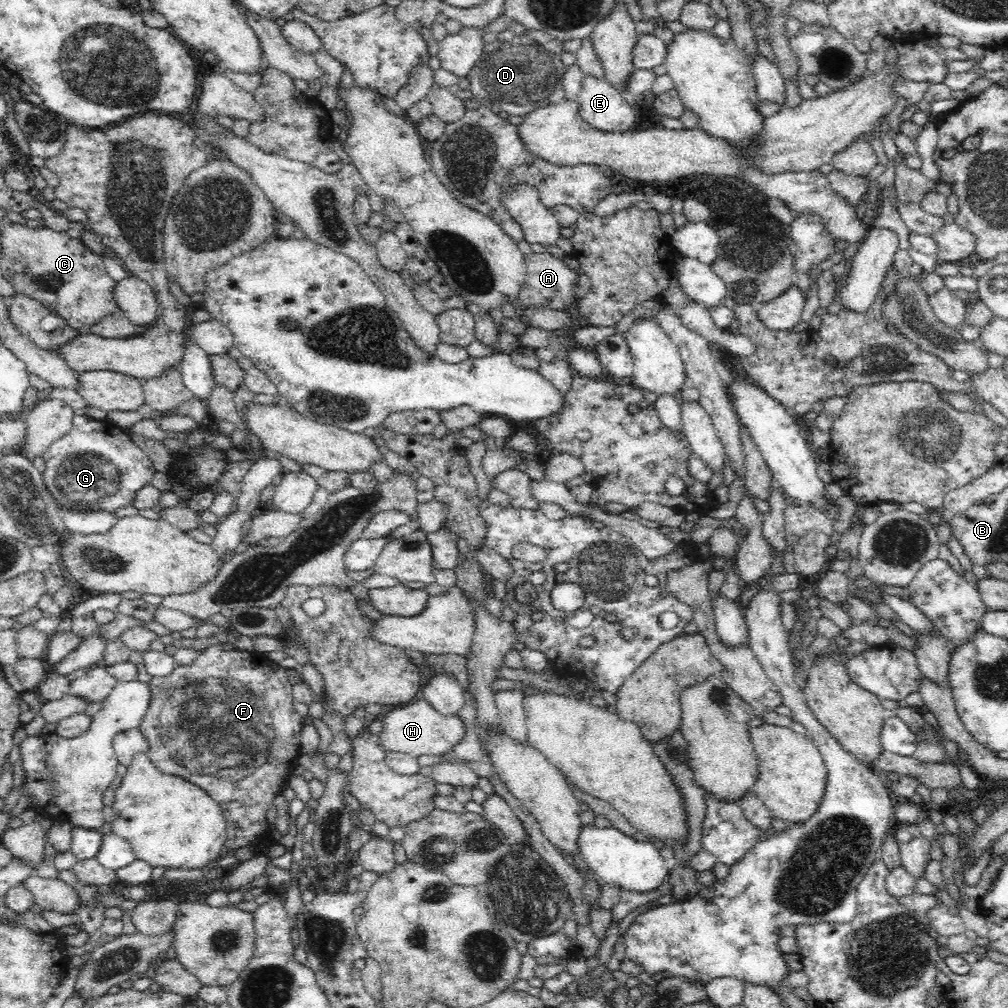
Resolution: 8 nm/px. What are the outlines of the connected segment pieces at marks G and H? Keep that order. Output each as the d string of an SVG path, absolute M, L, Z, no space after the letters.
M75 414L70 432L52 442L42 457L46 464L43 472L46 488L52 493L57 504L68 509L92 509L114 513L117 508L132 505L136 492L150 484L156 472L152 460L134 444L126 430L109 420L96 420L86 415Z
M423 698L390 710L381 720L381 731L377 734L385 753L396 752L411 756L443 756L465 733L463 722L454 716L442 716Z

